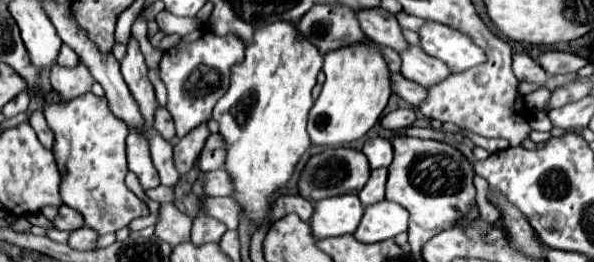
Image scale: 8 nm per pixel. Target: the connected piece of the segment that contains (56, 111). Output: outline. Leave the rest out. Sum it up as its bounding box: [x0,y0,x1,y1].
[43,93,149,235]

